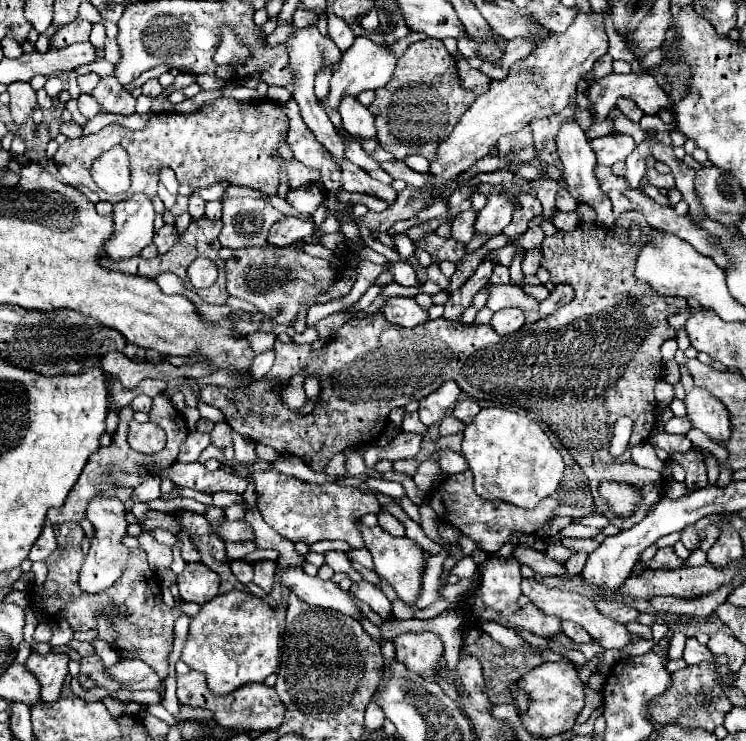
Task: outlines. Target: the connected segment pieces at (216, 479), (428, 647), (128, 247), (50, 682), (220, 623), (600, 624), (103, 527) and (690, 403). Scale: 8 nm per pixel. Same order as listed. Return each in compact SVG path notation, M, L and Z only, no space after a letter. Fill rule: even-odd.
M173 463L169 471L157 471L159 477L169 477L179 487L191 487L203 493L217 493L217 491L231 491L243 495L247 489L247 479L227 473L223 469L207 471L201 463Z
M405 633L393 639L395 659L411 673L431 679L437 671L437 659L443 655L443 641L435 633Z
M133 195L129 201L121 201L113 207L113 235L105 243L105 255L113 261L125 261L131 257L137 257L145 245L151 243L153 239L153 221L155 221L155 211L147 195Z
M31 653L29 655L25 667L41 683L41 701L53 703L59 699L61 685L69 673L67 663L69 663L69 657L65 653L47 653L47 655Z
M233 589L217 595L191 619L181 661L191 671L203 673L209 691L215 695L231 695L251 681L265 681L279 669L277 613L259 597L243 591Z
M523 579L521 591L523 591L523 595L529 597L529 601L535 607L545 611L547 615L555 615L563 621L573 621L573 623L581 625L603 649L623 649L627 643L631 643L631 633L627 631L627 627L619 625L619 623L613 623L613 619L605 619L605 615L601 615L597 611L595 603L589 597L583 597L575 591L563 591L563 589L557 589L557 587L547 587L545 583L535 581L535 579Z
M97 497L89 503L87 519L95 525L95 539L91 541L91 549L85 557L81 571L79 571L79 585L85 593L101 593L117 581L117 577L123 573L125 563L127 563L129 549L123 545L123 537L127 537L125 507L119 499Z
M693 387L685 395L685 407L687 407L687 417L691 419L695 429L701 429L707 437L717 441L719 445L729 439L729 413L725 405L709 395L705 387Z

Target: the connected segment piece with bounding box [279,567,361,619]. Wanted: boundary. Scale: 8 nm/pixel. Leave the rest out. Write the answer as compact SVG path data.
M301 567L285 569L279 573L279 577L287 589L291 589L299 599L303 599L305 603L309 603L313 607L333 609L337 613L341 611L343 615L349 615L353 619L361 617L359 605L349 597L349 593L341 591L339 585L333 581L323 581L319 577L311 577Z

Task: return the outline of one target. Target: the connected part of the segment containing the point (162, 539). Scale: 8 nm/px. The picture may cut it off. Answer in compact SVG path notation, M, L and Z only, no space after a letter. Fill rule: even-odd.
M151 529L149 533L151 533L159 543L169 545L169 547L173 547L173 545L179 541L179 539L175 539L175 537L173 537L173 533L171 533L171 531L167 531L167 529Z

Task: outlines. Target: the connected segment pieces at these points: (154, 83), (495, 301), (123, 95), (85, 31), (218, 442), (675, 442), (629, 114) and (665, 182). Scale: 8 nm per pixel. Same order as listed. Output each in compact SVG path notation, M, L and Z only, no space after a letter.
M149 79L149 81L141 87L141 93L143 93L143 95L147 95L147 97L151 97L151 99L159 97L159 95L161 95L161 91L163 91L163 87L161 87L161 83L159 83L157 79Z
M491 285L489 289L491 289L491 293L489 293L487 307L491 311L499 311L510 307L517 307L523 313L539 311L539 301L535 297L527 295L521 287L513 287L513 285Z
M115 77L101 79L101 83L91 91L91 97L101 105L103 111L133 115L135 111L135 97L123 91L123 85L115 81Z
M75 19L63 27L59 27L53 37L51 37L51 47L53 49L63 49L63 47L69 47L77 41L85 42L89 41L89 33L91 33L91 23L85 21L85 19Z
M221 421L221 423L215 423L215 427L213 427L213 431L211 431L211 441L213 441L213 445L215 447L231 447L231 427L225 423L225 421Z
M655 433L649 437L649 441L657 447L661 447L663 451L667 451L669 455L687 453L693 447L685 435L671 435L671 433Z
M619 99L617 109L619 109L629 121L635 121L635 123L639 123L639 119L643 117L643 111L641 111L641 109L637 107L637 103L633 103L631 99Z
M654 169L654 171L646 171L646 176L649 184L657 188L666 188L667 190L670 190L672 187L675 188L674 177L671 173L662 174Z

